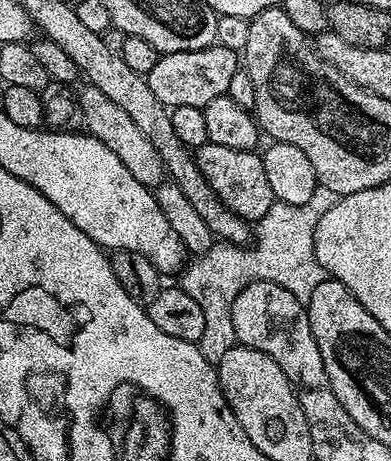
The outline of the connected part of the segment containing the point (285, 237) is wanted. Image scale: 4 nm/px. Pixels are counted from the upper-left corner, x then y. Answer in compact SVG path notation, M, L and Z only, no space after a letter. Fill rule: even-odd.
M316 186L305 205L289 205L276 201L269 213L258 219L253 245L215 241L204 255L192 258L182 268L178 276L180 279L177 279L178 286L189 293L189 297L193 297L193 301L197 301L197 305L201 305L201 310L205 313L205 331L201 333L197 346L209 362L218 364L219 359L225 357L231 347L236 346L231 310L237 293L241 293L245 284L254 279L285 281L293 297L306 301L313 289L317 289L321 281L329 278L321 261L317 261L315 226L317 221L321 221L321 217L325 217L325 213L329 213L336 198L333 189Z

